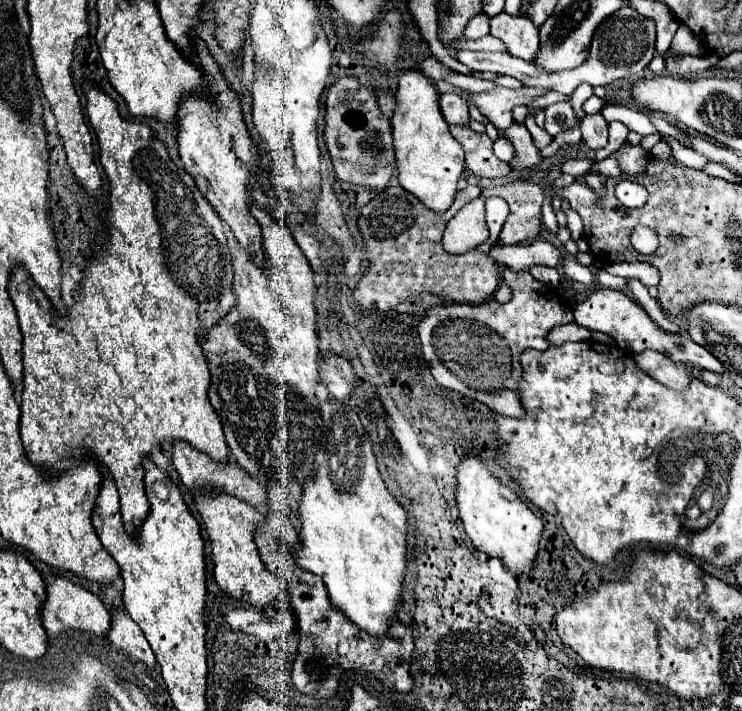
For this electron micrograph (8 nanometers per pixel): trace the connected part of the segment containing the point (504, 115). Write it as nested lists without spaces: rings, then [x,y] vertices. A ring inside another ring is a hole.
[[[494,87],[488,93],[472,93],[462,89],[460,91],[462,97],[468,99],[470,105],[478,107],[478,111],[498,129],[506,129],[514,123],[512,111],[518,105],[528,105],[532,103],[536,97],[548,93],[548,89],[530,89],[530,87],[522,87],[522,89],[502,89],[502,87]]]

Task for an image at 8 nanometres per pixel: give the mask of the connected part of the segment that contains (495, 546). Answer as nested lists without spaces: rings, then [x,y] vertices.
[[[464,457],[462,465],[458,467],[456,503],[460,509],[460,519],[464,523],[464,531],[478,551],[486,553],[488,557],[498,557],[516,579],[520,579],[522,575],[530,575],[530,571],[536,567],[542,519],[536,517],[514,491],[492,477],[480,457]]]

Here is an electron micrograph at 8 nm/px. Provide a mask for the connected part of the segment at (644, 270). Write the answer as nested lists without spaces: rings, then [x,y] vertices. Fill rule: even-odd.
[[[614,263],[614,265],[604,265],[604,269],[612,275],[618,277],[626,277],[626,279],[638,279],[644,287],[656,287],[660,281],[660,273],[658,269],[654,269],[652,265],[646,263]]]

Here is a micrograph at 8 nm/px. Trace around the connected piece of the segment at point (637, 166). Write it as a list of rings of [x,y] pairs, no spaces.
[[[640,145],[620,147],[614,155],[620,159],[622,173],[626,173],[626,175],[638,175],[638,173],[642,173],[642,169],[646,169],[648,151],[644,151]]]

